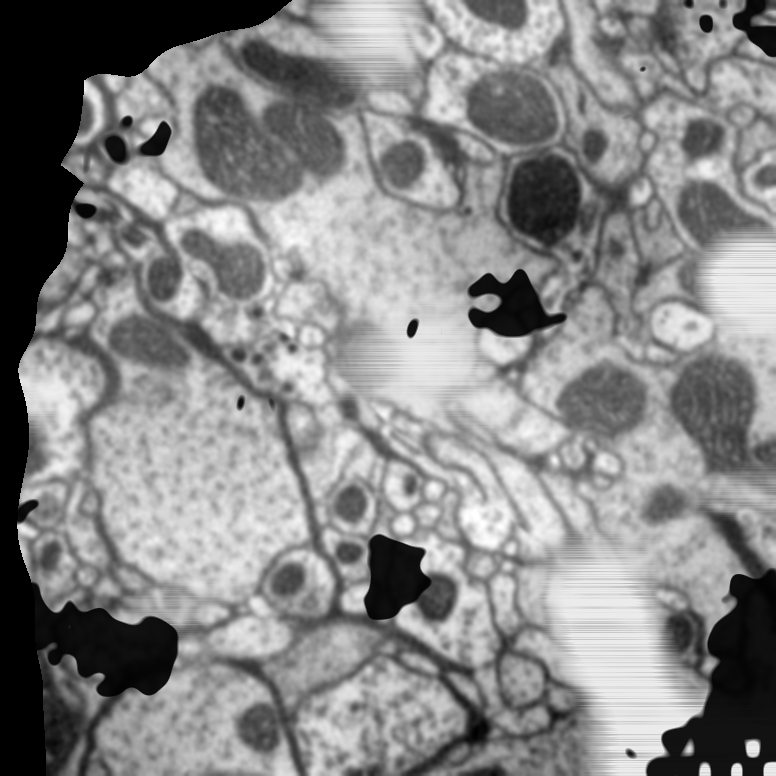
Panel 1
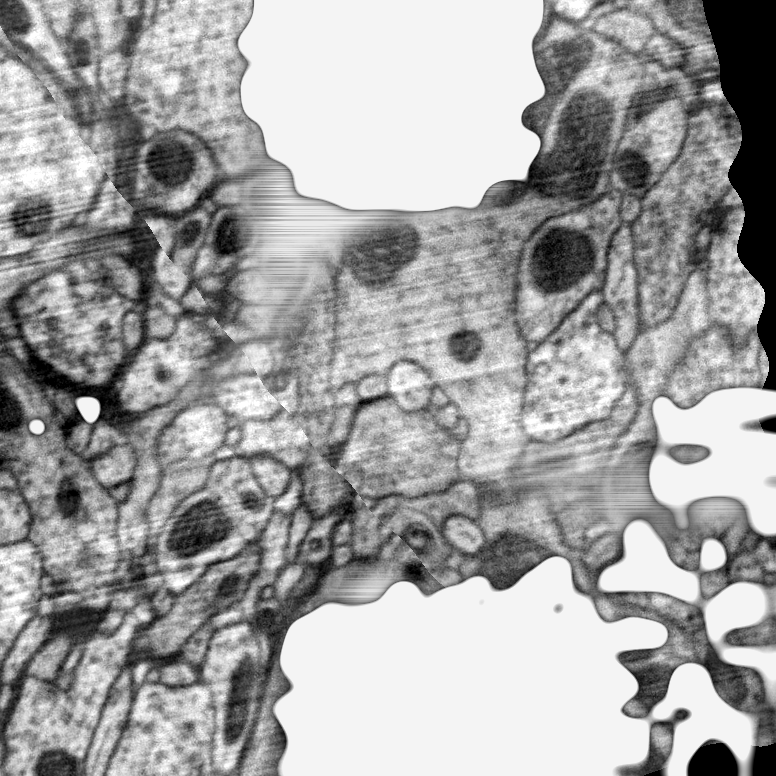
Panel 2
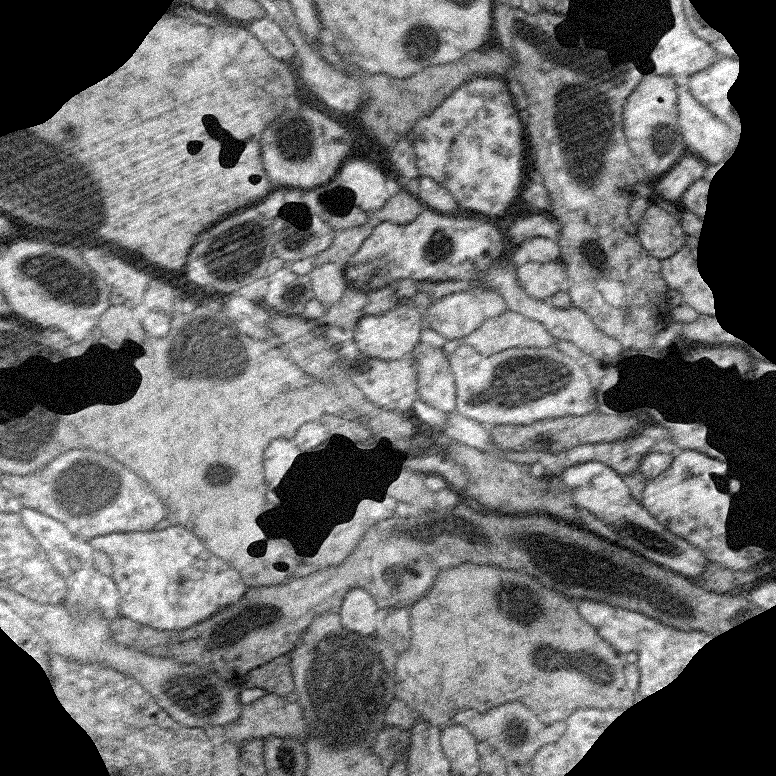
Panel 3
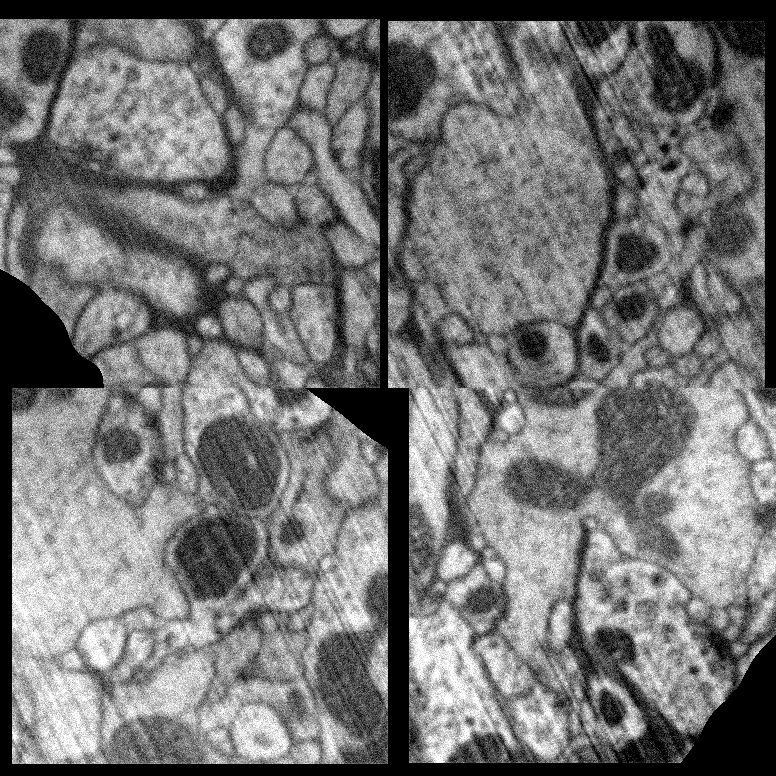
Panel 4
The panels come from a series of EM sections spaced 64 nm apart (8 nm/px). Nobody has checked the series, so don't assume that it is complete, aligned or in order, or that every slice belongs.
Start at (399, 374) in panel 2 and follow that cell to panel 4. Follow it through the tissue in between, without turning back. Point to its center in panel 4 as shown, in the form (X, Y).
(102, 645)

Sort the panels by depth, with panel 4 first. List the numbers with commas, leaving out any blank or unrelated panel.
4, 1, 3, 2

